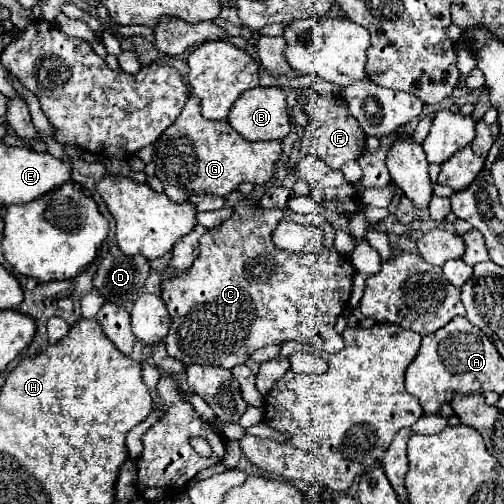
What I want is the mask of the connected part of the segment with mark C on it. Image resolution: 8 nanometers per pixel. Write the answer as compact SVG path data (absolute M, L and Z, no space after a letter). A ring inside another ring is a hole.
M242 199L234 205L230 219L202 235L200 255L194 259L192 267L172 279L162 281L162 301L172 319L166 335L166 349L184 365L198 363L224 369L246 363L256 349L270 343L280 345L284 341L300 341L318 351L336 353L344 347L344 343L342 335L334 331L334 323L348 305L354 273L356 269L350 259L340 255L334 247L334 227L326 221L320 223L320 215L300 215L290 209L264 209L252 199ZM284 219L320 227L326 237L324 251L318 255L296 255L276 247L272 241L272 231Z

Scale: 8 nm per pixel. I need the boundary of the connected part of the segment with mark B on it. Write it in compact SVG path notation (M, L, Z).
M254 87L240 95L228 113L230 125L248 141L284 139L290 133L290 117L286 111L286 95L280 87Z

